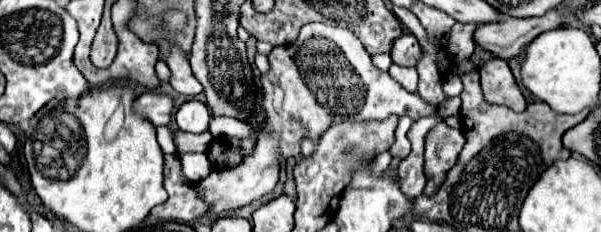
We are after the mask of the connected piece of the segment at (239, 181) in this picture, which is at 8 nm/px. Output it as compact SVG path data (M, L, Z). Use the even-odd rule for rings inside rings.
M342 26L302 28L294 44L274 48L268 60L272 72L260 80L266 122L252 154L246 158L246 162L240 162L234 168L212 170L206 180L196 184L196 192L210 206L210 216L238 210L272 192L272 188L278 184L280 154L284 158L300 156L302 140L310 138L316 144L320 134L324 134L324 130L328 130L334 122L384 120L392 114L410 116L412 120L422 116L438 116L434 106L428 106L428 102L424 102L418 94L404 90L396 80L390 78L388 72L378 70L356 34Z

